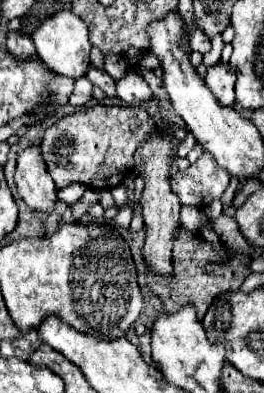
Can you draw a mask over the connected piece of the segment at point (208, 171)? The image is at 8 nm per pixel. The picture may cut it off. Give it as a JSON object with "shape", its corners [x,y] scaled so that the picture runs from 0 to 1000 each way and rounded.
{"shape":[[[773,387],[708,430],[663,435],[640,450],[640,466],[648,486],[678,496],[693,522],[777,532],[860,481],[867,445],[814,415],[792,389]]]}

